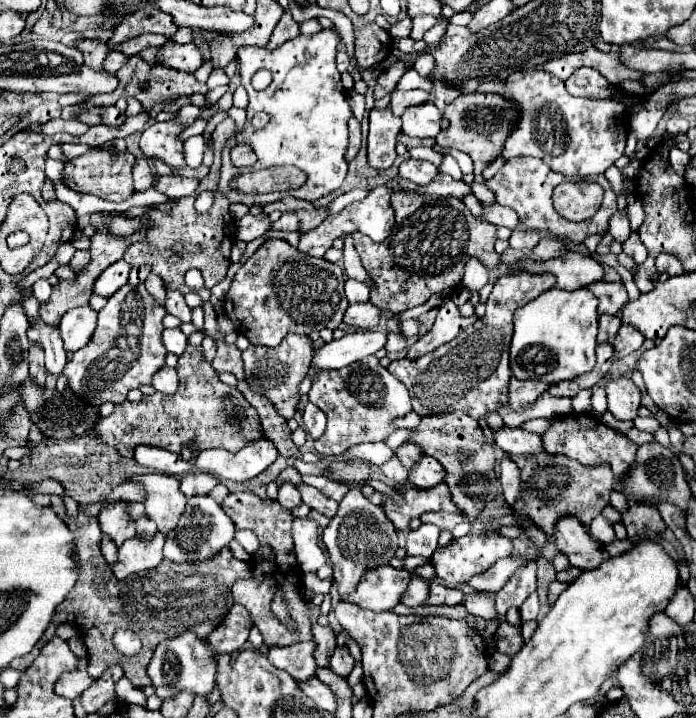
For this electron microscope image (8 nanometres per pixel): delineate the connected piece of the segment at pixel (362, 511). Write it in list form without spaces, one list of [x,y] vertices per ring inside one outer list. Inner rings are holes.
[[[352,487],[346,497],[340,501],[338,513],[326,529],[322,531],[322,543],[326,547],[326,555],[334,569],[334,581],[338,587],[340,597],[348,595],[356,589],[360,575],[366,569],[378,567],[388,563],[388,559],[394,557],[394,551],[398,549],[398,533],[394,531],[392,523],[384,515],[384,511],[378,505],[372,505],[362,493],[360,487]]]

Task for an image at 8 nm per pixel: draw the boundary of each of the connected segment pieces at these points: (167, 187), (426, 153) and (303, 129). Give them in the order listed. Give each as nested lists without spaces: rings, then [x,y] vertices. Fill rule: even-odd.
[[[160,177],[156,191],[172,197],[182,199],[186,195],[192,195],[198,189],[198,179],[186,179],[186,177]]]
[[[415,147],[409,151],[410,157],[413,159],[428,160],[433,163],[437,168],[440,167],[443,156],[435,152],[431,147]]]
[[[322,29],[316,35],[298,35],[296,39],[280,45],[274,51],[268,51],[266,47],[242,47],[238,49],[238,63],[240,63],[240,77],[242,85],[248,91],[250,103],[246,107],[248,123],[246,129],[238,135],[226,141],[222,149],[222,171],[220,171],[220,191],[234,203],[242,201],[244,195],[240,195],[230,183],[236,175],[268,169],[276,165],[290,165],[294,163],[298,169],[306,173],[310,179],[308,197],[310,201],[316,201],[332,191],[336,191],[348,171],[348,163],[344,159],[346,147],[348,147],[348,119],[352,117],[350,105],[346,101],[346,91],[342,93],[340,73],[336,69],[336,51],[340,45],[340,37],[334,29]],[[258,69],[270,69],[272,71],[272,83],[264,91],[254,91],[250,85],[252,75]],[[256,111],[270,113],[270,123],[262,129],[252,127],[252,115]],[[238,143],[248,145],[258,161],[252,169],[238,169],[230,163],[230,149]]]

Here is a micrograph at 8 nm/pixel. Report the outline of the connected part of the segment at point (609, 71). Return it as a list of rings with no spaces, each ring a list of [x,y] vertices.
[[[588,47],[584,53],[578,53],[578,67],[582,67],[582,65],[590,65],[590,67],[598,69],[608,79],[608,83],[612,83],[612,85],[616,85],[622,79],[636,79],[638,81],[640,75],[642,75],[638,71],[632,71],[632,69],[624,67],[618,61],[616,51],[602,53],[596,47]]]

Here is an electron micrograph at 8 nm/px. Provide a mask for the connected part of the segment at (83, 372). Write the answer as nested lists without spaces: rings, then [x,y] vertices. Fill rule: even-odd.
[[[126,283],[120,287],[98,313],[98,327],[90,343],[72,355],[64,369],[70,389],[88,403],[98,405],[104,401],[124,403],[130,389],[150,383],[152,375],[164,365],[166,349],[160,339],[164,315],[166,309],[150,297],[144,285]]]

